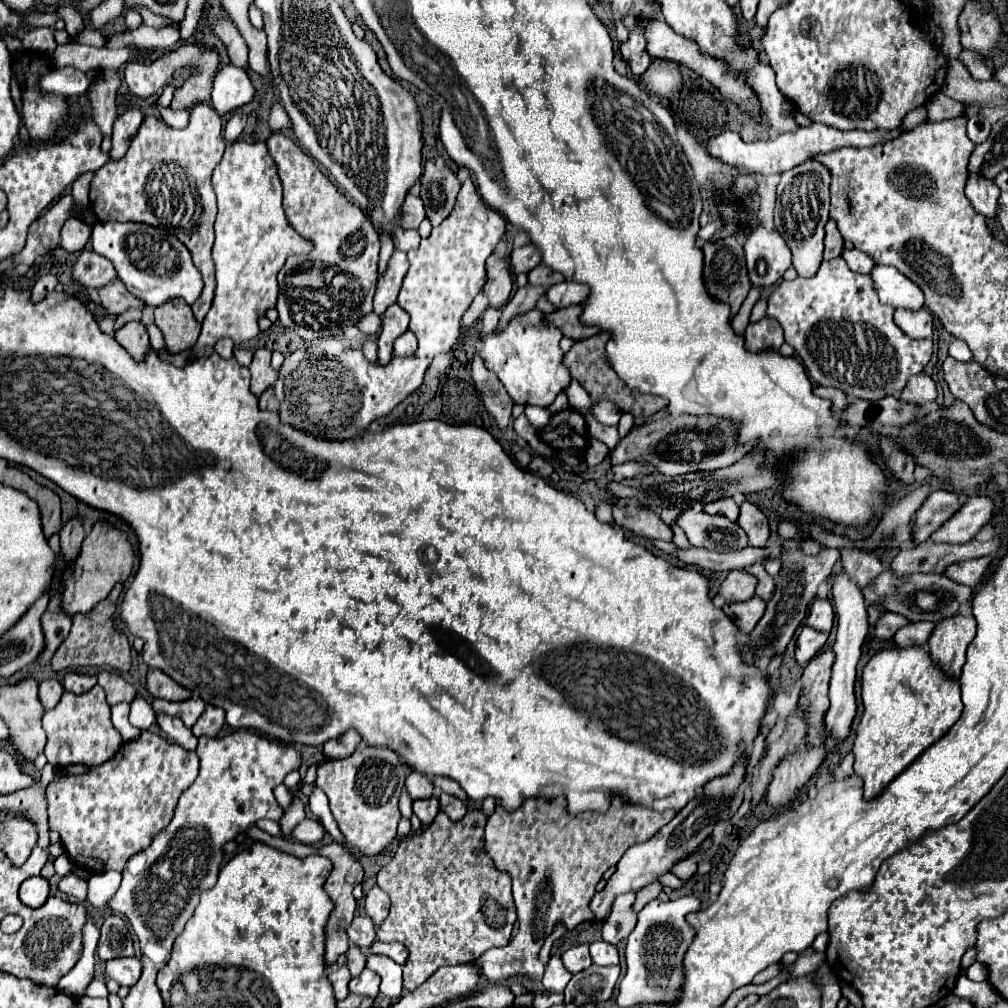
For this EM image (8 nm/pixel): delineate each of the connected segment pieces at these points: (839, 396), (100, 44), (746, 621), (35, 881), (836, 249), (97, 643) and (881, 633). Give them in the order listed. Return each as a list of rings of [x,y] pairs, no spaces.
[[[813,386],[813,394],[817,394],[819,398],[831,400],[831,412],[837,416],[839,416],[839,412],[843,412],[845,404],[849,404],[841,390],[833,390],[833,388],[825,388],[825,386]]]
[[[85,28],[77,38],[75,42],[79,44],[89,44],[89,46],[95,46],[95,48],[105,48],[105,40],[103,40],[103,34],[99,30],[91,30],[91,28]]]
[[[753,596],[751,600],[745,600],[745,602],[725,604],[723,612],[729,618],[733,618],[733,622],[739,628],[739,632],[749,634],[755,628],[755,624],[761,620],[761,616],[765,612],[765,602],[759,596]]]
[[[41,876],[27,878],[19,888],[21,902],[31,908],[39,908],[47,900],[47,896],[49,896],[49,882]]]
[[[829,220],[827,226],[825,226],[825,260],[831,260],[831,258],[837,258],[843,250],[843,238],[837,230],[837,224],[835,220]]]
[[[115,586],[111,592],[115,592],[115,594],[109,594],[93,610],[73,616],[71,632],[65,638],[65,642],[57,648],[57,652],[53,656],[53,662],[51,662],[55,672],[73,668],[73,664],[75,664],[75,668],[109,666],[109,668],[119,670],[119,672],[127,672],[129,670],[129,666],[131,666],[131,646],[129,646],[127,636],[115,630],[115,622],[113,622],[113,612],[115,612],[115,604],[117,604],[121,588]]]
[[[887,612],[885,616],[881,616],[881,618],[871,626],[869,634],[875,636],[875,638],[889,640],[889,638],[893,638],[895,630],[899,630],[899,628],[903,628],[903,626],[907,626],[907,624],[909,624],[909,620],[903,618],[901,614],[891,614],[891,612]]]

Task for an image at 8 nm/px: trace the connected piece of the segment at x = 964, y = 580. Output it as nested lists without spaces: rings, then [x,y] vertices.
[[[983,556],[977,560],[961,560],[961,562],[955,562],[953,566],[949,566],[949,570],[945,570],[945,574],[947,574],[947,578],[953,578],[953,582],[961,582],[961,584],[973,588],[985,576],[989,562],[991,562],[989,556]]]

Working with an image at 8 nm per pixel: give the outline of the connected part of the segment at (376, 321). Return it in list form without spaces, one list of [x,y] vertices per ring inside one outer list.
[[[367,314],[359,324],[357,324],[357,328],[359,328],[359,332],[363,332],[363,334],[375,334],[377,330],[379,330],[379,326],[381,326],[381,318],[377,316],[377,314]]]

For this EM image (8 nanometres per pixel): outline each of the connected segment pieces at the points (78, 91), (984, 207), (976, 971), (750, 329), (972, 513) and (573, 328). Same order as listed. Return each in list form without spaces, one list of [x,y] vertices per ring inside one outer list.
[[[65,66],[65,68],[51,68],[51,72],[41,74],[39,90],[43,94],[55,94],[65,98],[75,98],[87,92],[91,80],[85,72]]]
[[[969,174],[965,194],[967,194],[967,198],[973,204],[977,214],[987,216],[987,218],[993,218],[997,214],[999,188],[997,188],[997,184],[993,180],[977,178],[975,174]]]
[[[975,962],[969,970],[967,970],[967,974],[965,974],[969,980],[975,980],[975,982],[983,982],[983,980],[987,980],[987,968],[983,966],[983,964],[979,964],[979,962]]]
[[[763,318],[763,320],[747,326],[745,346],[749,352],[777,350],[781,344],[783,344],[783,330],[781,330],[779,322]]]
[[[969,498],[937,532],[931,534],[933,542],[945,544],[965,544],[969,542],[981,526],[989,522],[993,514],[993,502],[989,498]]]
[[[577,304],[577,306],[567,306],[567,308],[561,308],[553,314],[549,314],[549,322],[555,324],[563,336],[567,338],[573,338],[573,340],[581,340],[581,338],[589,338],[589,336],[595,336],[601,332],[601,328],[597,326],[585,326],[581,324],[581,314],[583,314],[583,304]]]

